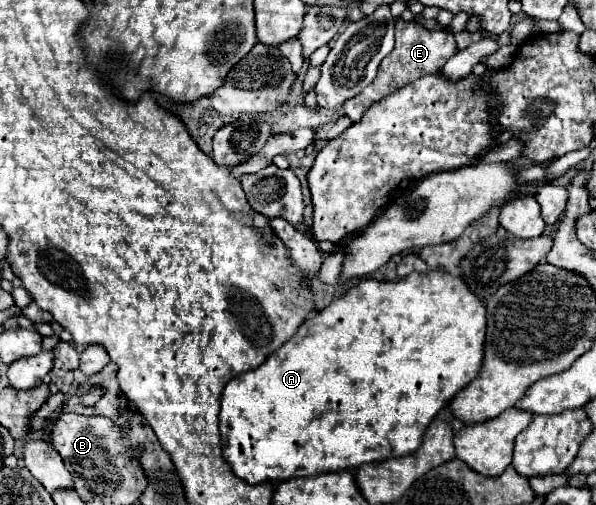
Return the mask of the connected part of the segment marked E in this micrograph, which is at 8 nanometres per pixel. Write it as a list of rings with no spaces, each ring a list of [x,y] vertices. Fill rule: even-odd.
[[[397,18],[397,28],[395,28],[395,48],[389,56],[383,58],[375,80],[355,98],[349,98],[345,102],[345,114],[351,118],[351,122],[359,122],[359,118],[363,116],[363,112],[369,108],[369,104],[379,102],[381,98],[389,96],[391,92],[403,88],[405,84],[415,82],[417,78],[431,74],[431,72],[439,72],[443,62],[447,62],[453,54],[457,54],[457,42],[455,36],[449,30],[427,30],[417,22],[405,22],[401,18]]]

